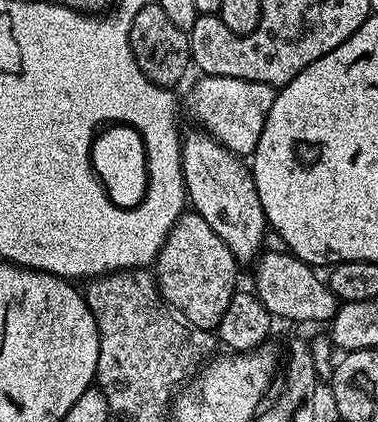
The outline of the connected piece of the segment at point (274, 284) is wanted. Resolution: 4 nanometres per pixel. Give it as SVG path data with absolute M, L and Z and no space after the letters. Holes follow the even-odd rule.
M283 249L261 253L255 259L256 286L254 292L266 304L273 319L285 318L288 322L324 322L331 323L336 315L338 299L323 277L320 278L313 267L308 266L301 258ZM284 253L284 254L283 254Z

